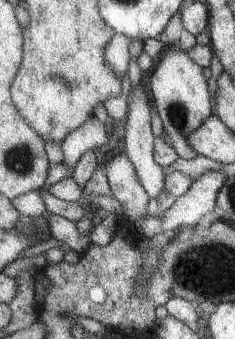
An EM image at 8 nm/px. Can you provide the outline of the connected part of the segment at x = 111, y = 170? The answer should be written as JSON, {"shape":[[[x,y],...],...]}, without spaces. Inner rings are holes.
{"shape":[[[120,153],[107,162],[105,170],[113,198],[123,206],[123,215],[129,224],[132,225],[136,219],[148,216],[147,204],[150,196],[139,182],[131,160],[124,153]]]}

